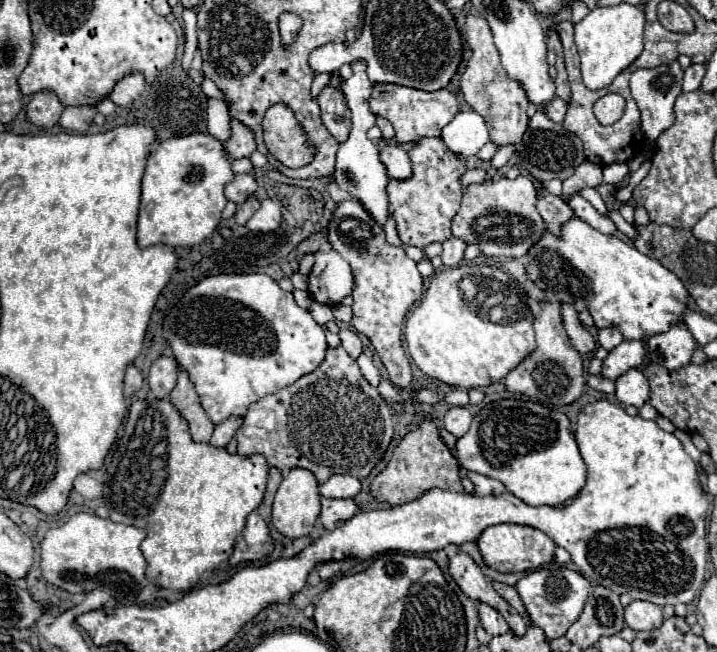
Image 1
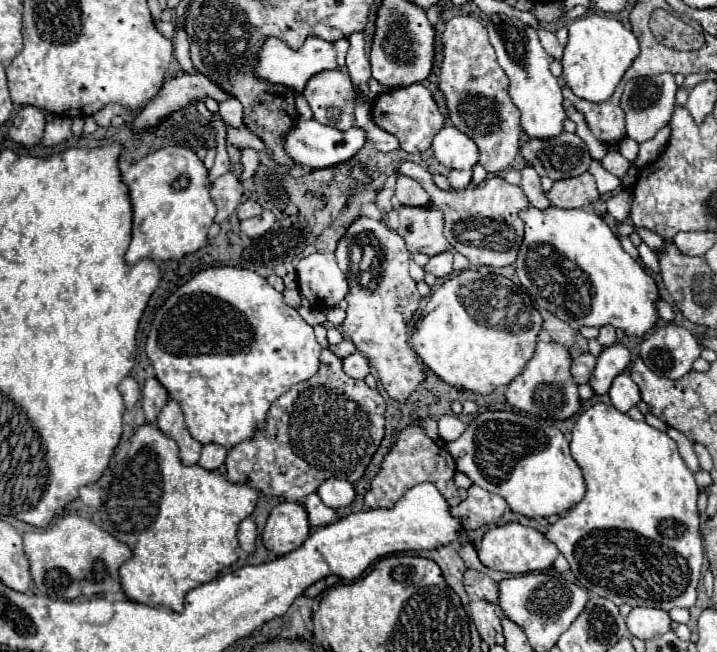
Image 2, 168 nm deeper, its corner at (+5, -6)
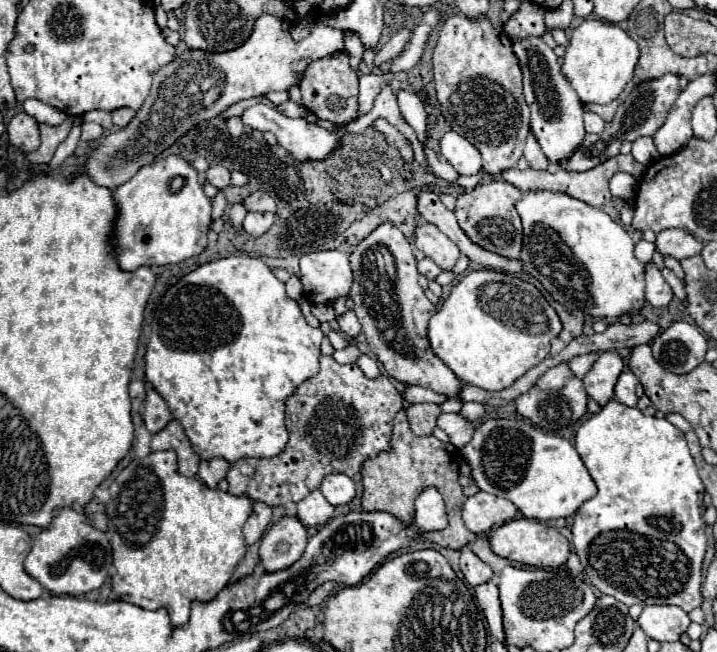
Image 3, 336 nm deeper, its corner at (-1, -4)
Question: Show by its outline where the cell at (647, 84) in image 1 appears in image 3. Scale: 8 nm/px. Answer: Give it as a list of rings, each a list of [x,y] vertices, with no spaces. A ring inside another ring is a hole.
[[[664,74],[660,78],[644,80],[644,82],[636,84],[634,90],[630,92],[630,96],[626,98],[626,102],[620,104],[614,120],[606,124],[606,130],[600,136],[586,134],[584,142],[580,144],[580,150],[576,150],[576,154],[572,154],[572,158],[564,158],[564,162],[558,162],[558,166],[564,170],[572,170],[572,172],[584,172],[584,170],[590,170],[590,168],[606,162],[608,158],[616,156],[622,140],[634,142],[640,136],[652,136],[666,122],[666,116],[678,94],[680,94],[680,84],[678,84],[676,74]]]

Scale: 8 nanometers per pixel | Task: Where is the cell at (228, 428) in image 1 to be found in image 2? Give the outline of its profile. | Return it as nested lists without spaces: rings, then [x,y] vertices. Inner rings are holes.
[[[206,444],[202,448],[202,456],[198,460],[198,466],[202,466],[204,470],[218,470],[226,460],[226,448],[218,446],[218,444]]]

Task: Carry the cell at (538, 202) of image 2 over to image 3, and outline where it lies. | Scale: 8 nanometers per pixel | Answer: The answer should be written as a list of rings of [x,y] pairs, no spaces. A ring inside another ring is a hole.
[[[530,132],[528,134],[528,140],[526,140],[526,148],[524,148],[524,158],[528,160],[528,164],[530,164],[530,168],[532,170],[546,170],[548,168],[548,158],[542,154],[542,150],[540,150],[540,144],[538,144],[538,140],[534,138],[534,134]]]

